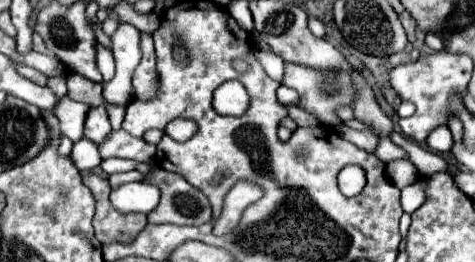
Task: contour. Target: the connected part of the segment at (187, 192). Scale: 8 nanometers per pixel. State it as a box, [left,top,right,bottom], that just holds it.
[146,167,212,225]

